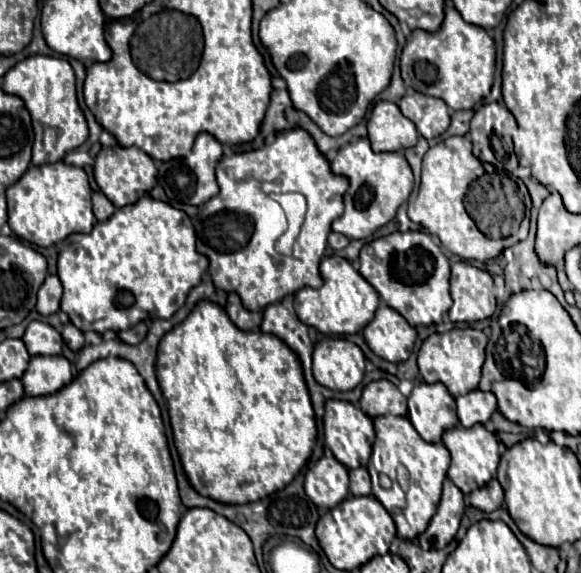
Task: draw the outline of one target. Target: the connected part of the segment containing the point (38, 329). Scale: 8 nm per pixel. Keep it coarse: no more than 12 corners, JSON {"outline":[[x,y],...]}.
{"outline":[[37,320],[23,342],[31,356],[61,354],[61,334]]}

